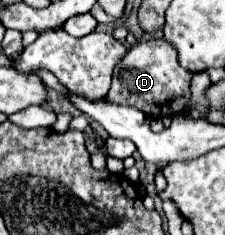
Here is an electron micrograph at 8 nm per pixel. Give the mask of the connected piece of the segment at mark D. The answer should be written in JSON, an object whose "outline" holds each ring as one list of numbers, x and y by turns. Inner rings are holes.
{"outline":[[148,39,138,41,128,49,122,61,114,67,112,85,108,91,108,99,112,103,132,105,152,117,162,115,180,115,188,109,190,101,190,79,192,73,184,71,176,59,176,51,164,43,164,39]]}

